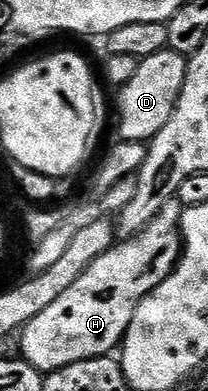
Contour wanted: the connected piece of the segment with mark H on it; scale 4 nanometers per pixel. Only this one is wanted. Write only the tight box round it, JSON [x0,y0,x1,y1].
[22,210,183,372]

